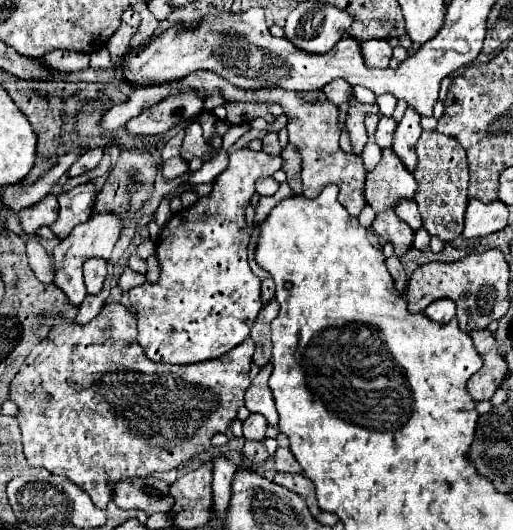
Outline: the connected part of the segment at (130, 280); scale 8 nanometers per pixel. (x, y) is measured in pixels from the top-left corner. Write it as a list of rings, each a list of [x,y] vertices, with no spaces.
[[[124,269],[124,273],[120,275],[120,279],[118,279],[118,287],[122,289],[122,293],[126,293],[128,289],[132,289],[132,287],[136,287],[136,285],[142,285],[146,281],[146,277],[144,275],[140,275],[140,273],[134,273],[132,269]]]

